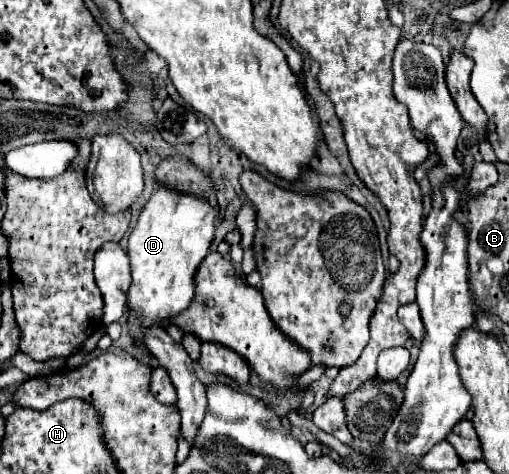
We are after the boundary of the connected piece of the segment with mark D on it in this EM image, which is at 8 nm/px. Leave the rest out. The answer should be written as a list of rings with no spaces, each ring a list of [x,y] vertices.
[[[158,187],[158,191],[152,193],[150,201],[144,205],[138,223],[128,239],[128,257],[132,261],[132,285],[128,291],[126,315],[128,315],[130,335],[134,339],[142,337],[144,329],[154,323],[166,325],[168,317],[178,315],[190,305],[194,297],[194,273],[202,263],[202,259],[206,257],[206,253],[210,251],[218,217],[220,217],[220,209],[216,209],[206,197],[194,193],[178,193],[166,187]]]

